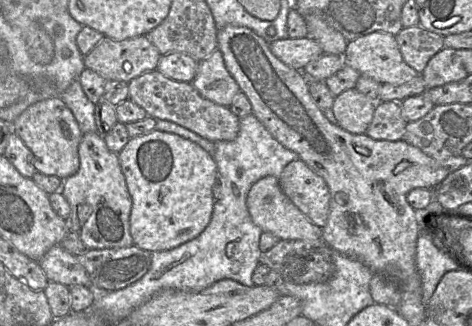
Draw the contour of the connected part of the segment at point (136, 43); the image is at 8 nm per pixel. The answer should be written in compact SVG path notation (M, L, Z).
M146 36L116 41L104 37L84 56L87 69L106 81L129 83L157 68L162 55Z

